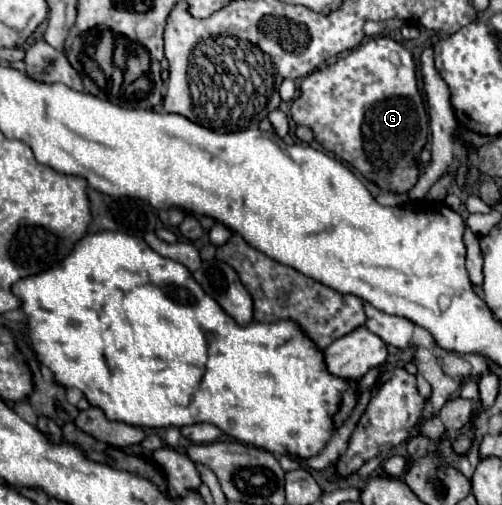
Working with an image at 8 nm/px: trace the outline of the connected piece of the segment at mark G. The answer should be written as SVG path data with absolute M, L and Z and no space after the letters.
M380 36L352 50L346 58L328 64L304 78L300 98L294 100L290 116L296 124L314 130L316 140L340 160L354 166L364 178L390 194L406 194L418 180L418 156L428 138L428 116L418 90L414 54L400 42Z

